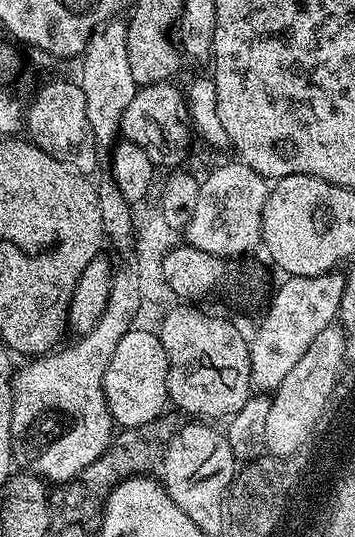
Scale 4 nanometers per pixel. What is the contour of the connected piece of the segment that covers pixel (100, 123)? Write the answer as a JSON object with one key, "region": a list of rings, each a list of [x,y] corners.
{"region":[[[124,17],[110,18],[89,37],[79,60],[79,63],[81,62],[79,85],[83,88],[86,97],[87,120],[90,121],[97,147],[101,150],[112,149],[118,141],[123,113],[139,89],[138,84],[133,80],[130,65],[128,65],[126,30]]]}

